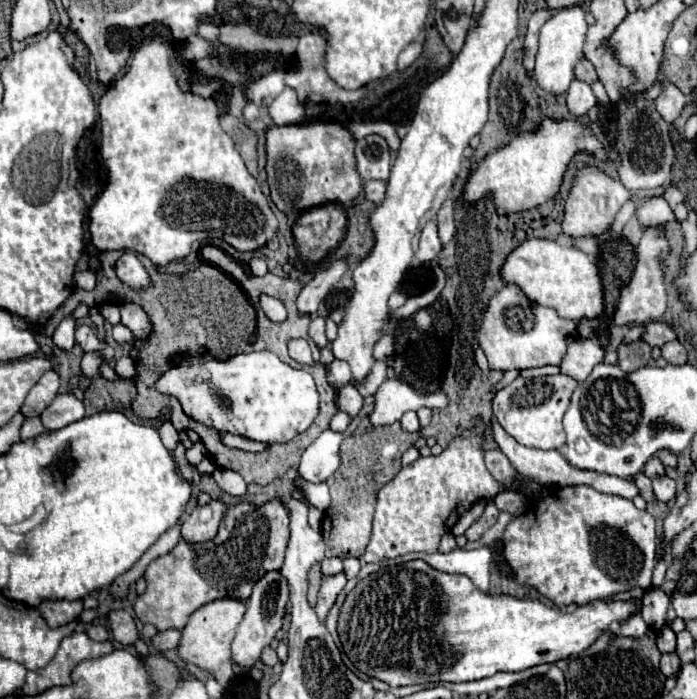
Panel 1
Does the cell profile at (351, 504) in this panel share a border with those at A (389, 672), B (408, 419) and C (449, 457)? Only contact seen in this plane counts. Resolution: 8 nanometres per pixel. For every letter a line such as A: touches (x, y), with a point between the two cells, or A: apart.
A: apart
B: touches (405, 430)
C: touches (375, 508)

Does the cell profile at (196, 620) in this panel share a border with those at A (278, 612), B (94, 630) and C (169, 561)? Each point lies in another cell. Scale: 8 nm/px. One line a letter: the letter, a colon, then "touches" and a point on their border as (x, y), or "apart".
A: touches (235, 632)
B: apart
C: touches (211, 601)

